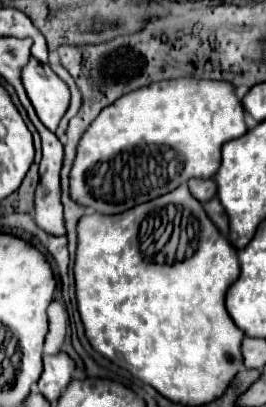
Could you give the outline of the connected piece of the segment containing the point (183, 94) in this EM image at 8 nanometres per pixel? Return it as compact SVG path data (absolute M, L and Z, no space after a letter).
M169 79L127 93L103 109L83 133L69 173L69 195L75 203L101 215L117 215L177 189L191 177L209 179L221 165L221 145L247 131L243 117L243 105L227 81Z

